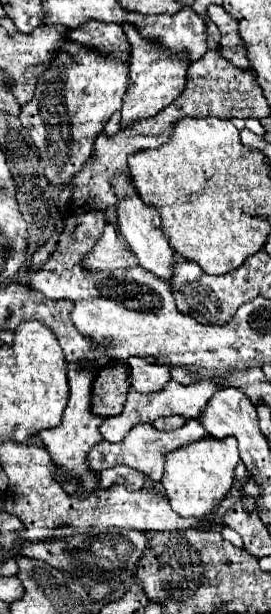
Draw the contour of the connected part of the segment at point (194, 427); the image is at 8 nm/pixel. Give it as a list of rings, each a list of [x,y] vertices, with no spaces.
[[[187,419],[187,423],[175,431],[159,431],[155,429],[153,425],[135,425],[127,437],[123,439],[123,443],[107,443],[107,441],[101,441],[99,445],[95,445],[89,455],[87,455],[87,465],[93,469],[93,471],[101,471],[101,469],[107,469],[115,463],[125,463],[133,469],[139,469],[143,473],[147,473],[155,483],[161,479],[163,475],[163,453],[167,451],[173,451],[175,447],[181,447],[183,443],[193,443],[193,441],[199,441],[203,439],[205,429],[201,423],[197,423],[197,419]]]

